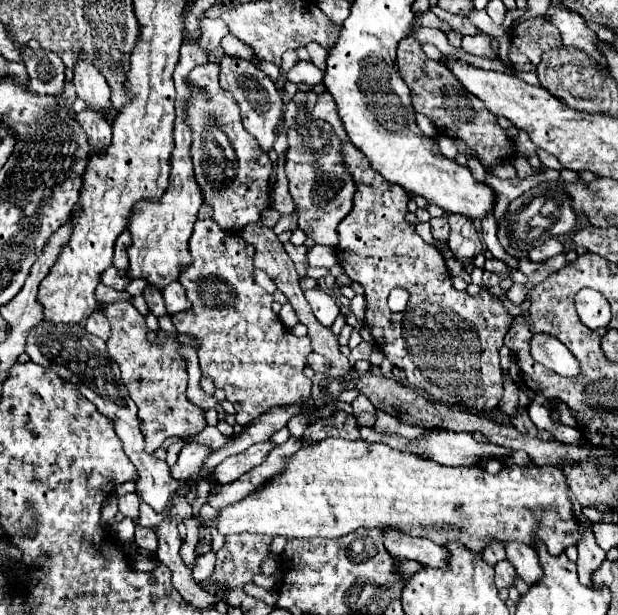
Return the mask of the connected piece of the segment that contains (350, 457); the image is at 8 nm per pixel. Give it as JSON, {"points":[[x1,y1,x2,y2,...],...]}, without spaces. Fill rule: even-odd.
{"points":[[335,437,323,439,313,447,301,447,295,455,285,457,285,467,281,473,267,481,263,489,257,489,245,499,219,509,211,525,221,535,259,533,269,537,283,535,289,539,337,539,355,531,357,527,399,527,409,535,431,539,437,545,443,545,445,541,463,541,473,551,481,551,489,537,495,537,499,543,505,539,517,539,531,545,533,535,537,535,545,541,551,555,559,555,569,545,579,541,577,519,567,499,565,475,557,467,513,465,505,467,499,475,491,475,477,467,445,467,429,459,385,447,383,443,349,441],[457,503,461,503,461,509,455,507]]}

